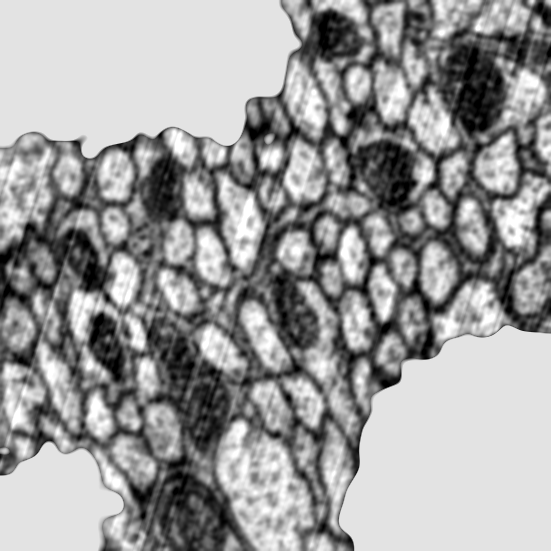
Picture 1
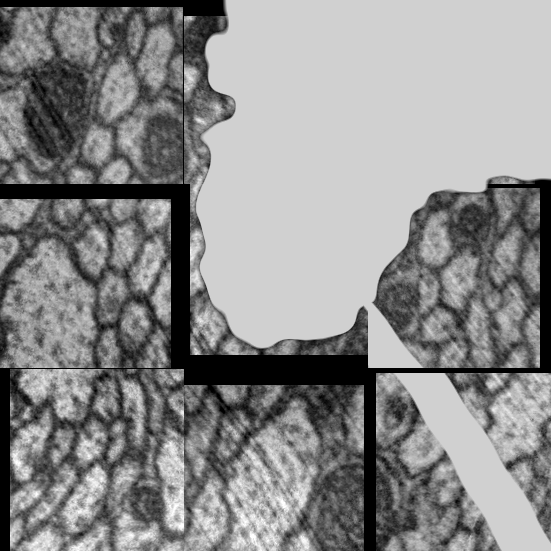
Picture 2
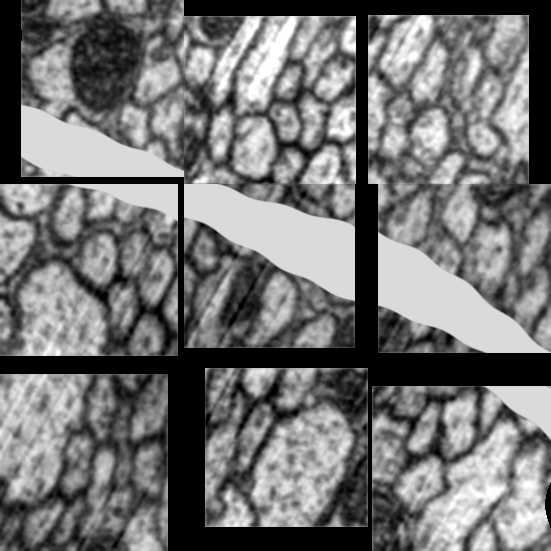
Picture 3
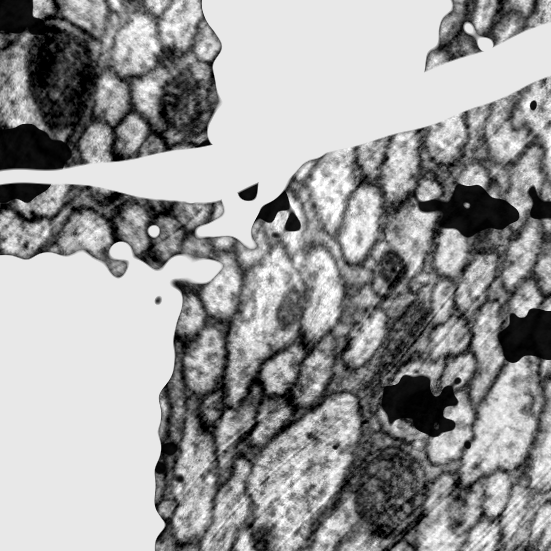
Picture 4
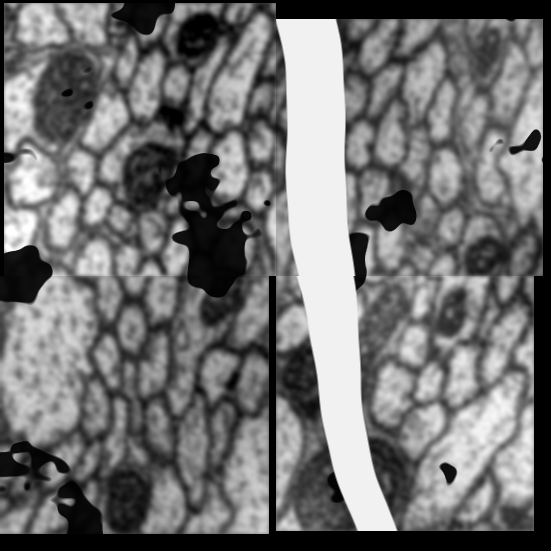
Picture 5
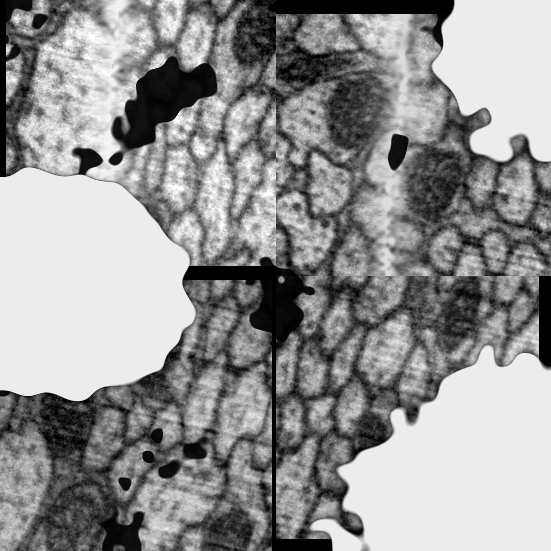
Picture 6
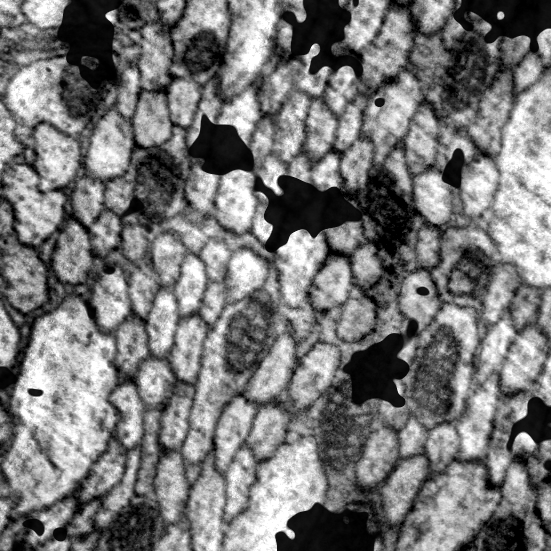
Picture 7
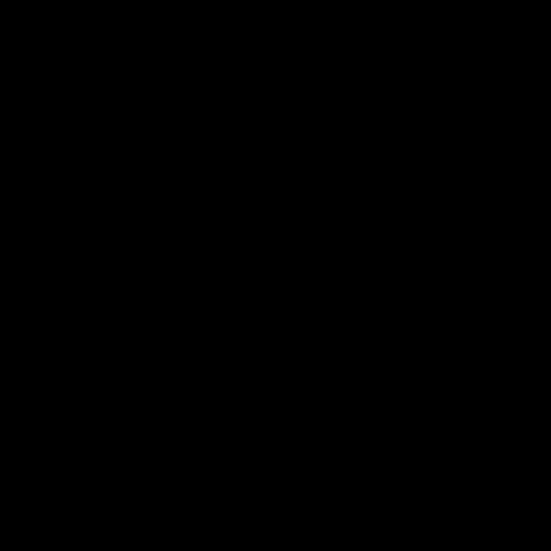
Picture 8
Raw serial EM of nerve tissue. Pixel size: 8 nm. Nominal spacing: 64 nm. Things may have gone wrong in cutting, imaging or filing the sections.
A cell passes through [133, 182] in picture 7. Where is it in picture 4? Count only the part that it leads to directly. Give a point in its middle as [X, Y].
[173, 99]

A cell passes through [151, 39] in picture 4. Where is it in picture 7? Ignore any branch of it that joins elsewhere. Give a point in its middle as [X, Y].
[111, 145]

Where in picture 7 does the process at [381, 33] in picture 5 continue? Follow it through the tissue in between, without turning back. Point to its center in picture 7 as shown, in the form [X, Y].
[342, 88]

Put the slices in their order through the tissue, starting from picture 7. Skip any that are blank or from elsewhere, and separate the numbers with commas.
7, 6, 1, 5, 3, 2, 4

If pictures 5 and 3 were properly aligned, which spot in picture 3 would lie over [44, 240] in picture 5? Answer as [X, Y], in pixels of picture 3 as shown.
[44, 248]

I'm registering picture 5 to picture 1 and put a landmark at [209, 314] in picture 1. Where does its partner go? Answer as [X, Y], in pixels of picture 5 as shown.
[296, 300]

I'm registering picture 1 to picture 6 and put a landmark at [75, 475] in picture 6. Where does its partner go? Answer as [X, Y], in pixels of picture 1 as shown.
[196, 480]

